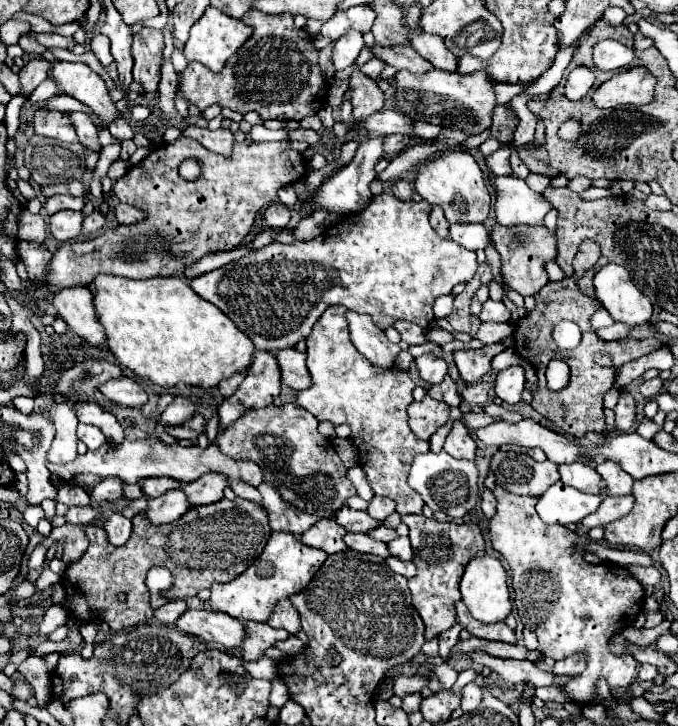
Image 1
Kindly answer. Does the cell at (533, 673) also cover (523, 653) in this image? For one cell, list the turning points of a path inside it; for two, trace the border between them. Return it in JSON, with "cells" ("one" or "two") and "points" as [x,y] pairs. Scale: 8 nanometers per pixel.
{"cells":"two","points":[[463,654],[479,650],[479,652],[486,652],[494,657],[530,660],[532,663],[540,664]]}

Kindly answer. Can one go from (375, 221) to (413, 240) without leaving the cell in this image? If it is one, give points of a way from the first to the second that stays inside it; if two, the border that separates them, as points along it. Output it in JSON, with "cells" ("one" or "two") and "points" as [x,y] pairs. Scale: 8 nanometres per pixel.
{"cells":"one","points":[[393,231]]}

